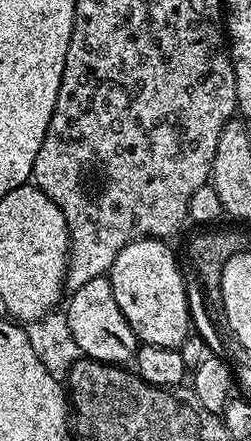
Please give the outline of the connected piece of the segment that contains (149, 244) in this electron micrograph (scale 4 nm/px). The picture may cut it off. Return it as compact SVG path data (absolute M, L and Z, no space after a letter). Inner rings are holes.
M139 238L126 244L114 260L110 271L114 300L122 308L122 316L143 344L158 344L158 348L179 348L188 339L188 294L184 291L184 274L172 255L167 241L159 238Z

